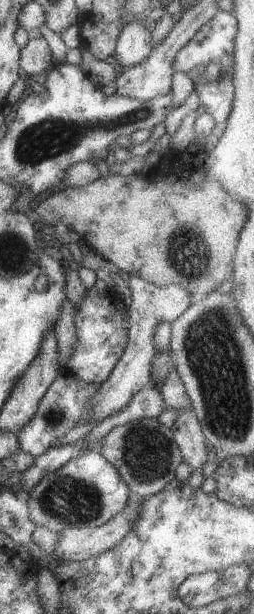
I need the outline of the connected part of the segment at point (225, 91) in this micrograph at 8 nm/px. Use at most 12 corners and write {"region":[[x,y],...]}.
{"region":[[220,75],[216,82],[194,83],[201,109],[215,123],[225,122],[235,87]]}

